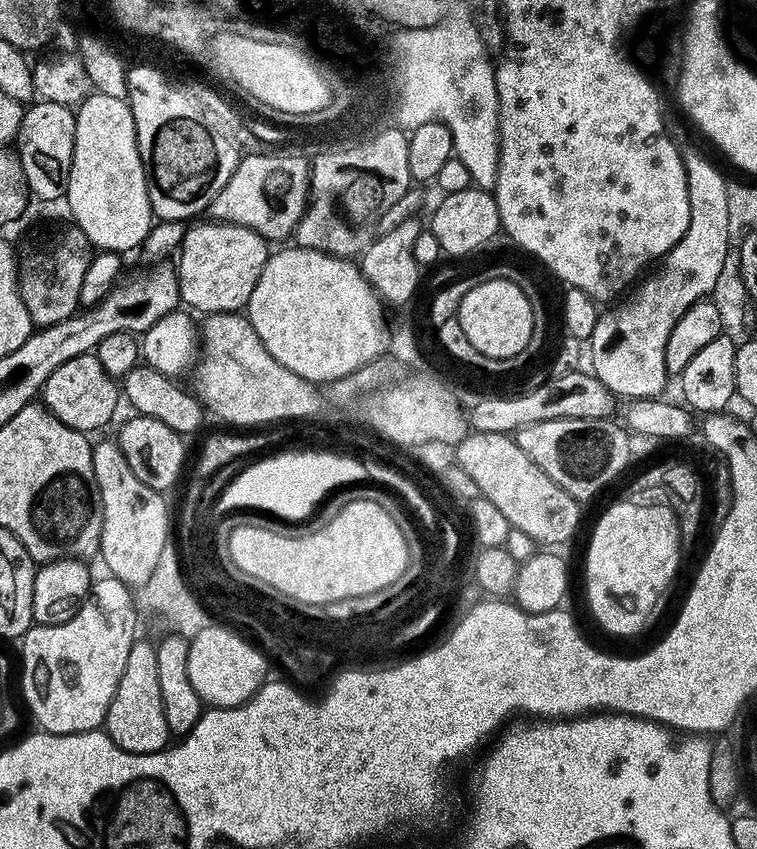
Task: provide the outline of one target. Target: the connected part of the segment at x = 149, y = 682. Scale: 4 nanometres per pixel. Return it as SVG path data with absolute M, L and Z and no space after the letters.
M137 638L132 641L130 655L126 657L126 666L122 670L122 678L114 690L114 698L110 702L102 725L103 731L107 732L116 747L134 754L163 752L170 744L166 710L162 710L156 647L152 640L150 642Z

